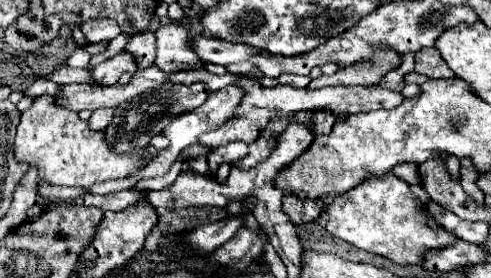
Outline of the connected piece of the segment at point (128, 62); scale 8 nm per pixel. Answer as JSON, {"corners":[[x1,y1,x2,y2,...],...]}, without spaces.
{"corners":[[122,52,120,56,114,56,114,58,98,64,98,66,94,66,90,76,98,86,112,86,114,82,118,82,122,72,130,72,130,74,138,72,138,66,136,66,134,58,130,54,126,54,126,52]]}

